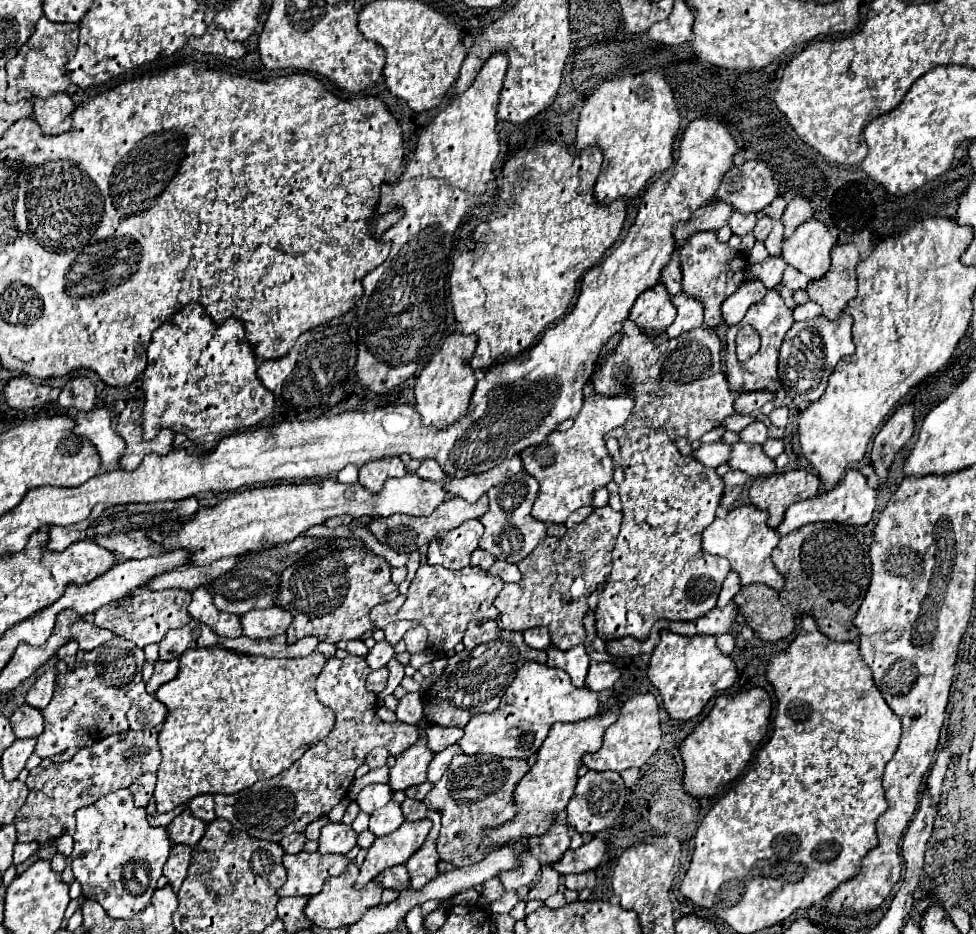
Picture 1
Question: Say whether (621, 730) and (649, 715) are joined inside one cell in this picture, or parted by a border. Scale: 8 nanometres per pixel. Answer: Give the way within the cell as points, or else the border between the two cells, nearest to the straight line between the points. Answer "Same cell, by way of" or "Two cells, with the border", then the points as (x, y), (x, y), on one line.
Same cell, by way of (636, 725)

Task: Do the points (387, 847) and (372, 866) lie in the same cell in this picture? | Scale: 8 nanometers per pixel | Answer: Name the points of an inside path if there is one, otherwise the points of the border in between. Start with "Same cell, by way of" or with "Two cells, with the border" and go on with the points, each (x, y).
Same cell, by way of (372, 863)

